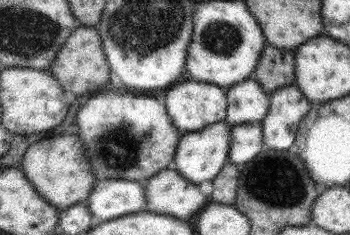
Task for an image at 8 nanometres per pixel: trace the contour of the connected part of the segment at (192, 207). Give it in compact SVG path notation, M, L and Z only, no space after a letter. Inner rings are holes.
M172 166L149 177L143 192L146 211L178 219L194 215L206 203L197 186L186 181Z

